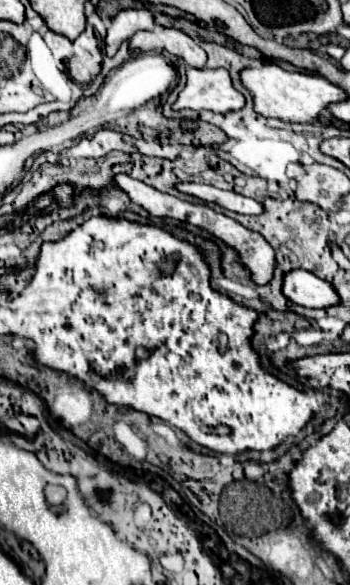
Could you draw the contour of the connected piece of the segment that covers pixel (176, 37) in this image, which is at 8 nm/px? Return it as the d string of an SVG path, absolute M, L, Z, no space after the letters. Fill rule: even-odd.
M156 25L152 31L138 31L130 39L130 53L132 51L168 51L180 59L184 59L190 67L204 67L206 53L204 49L190 39L186 33L178 29L166 29Z

